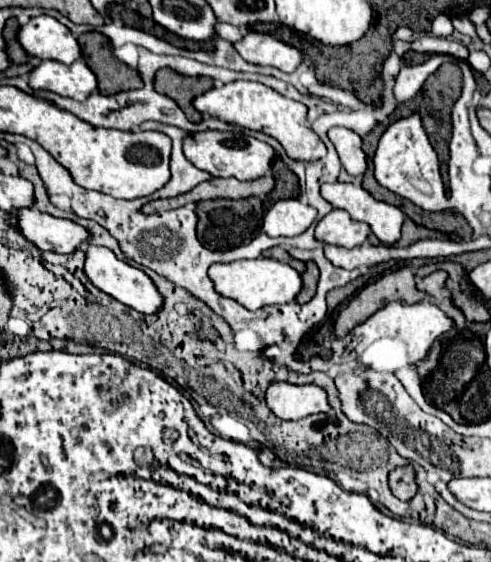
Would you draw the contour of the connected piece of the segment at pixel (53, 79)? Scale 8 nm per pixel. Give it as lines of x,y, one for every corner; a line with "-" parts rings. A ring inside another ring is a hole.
78,59
72,65
64,65
60,61
42,61
30,73
28,83
32,89
48,89
74,101
86,101
86,97
98,87
96,75
84,59

